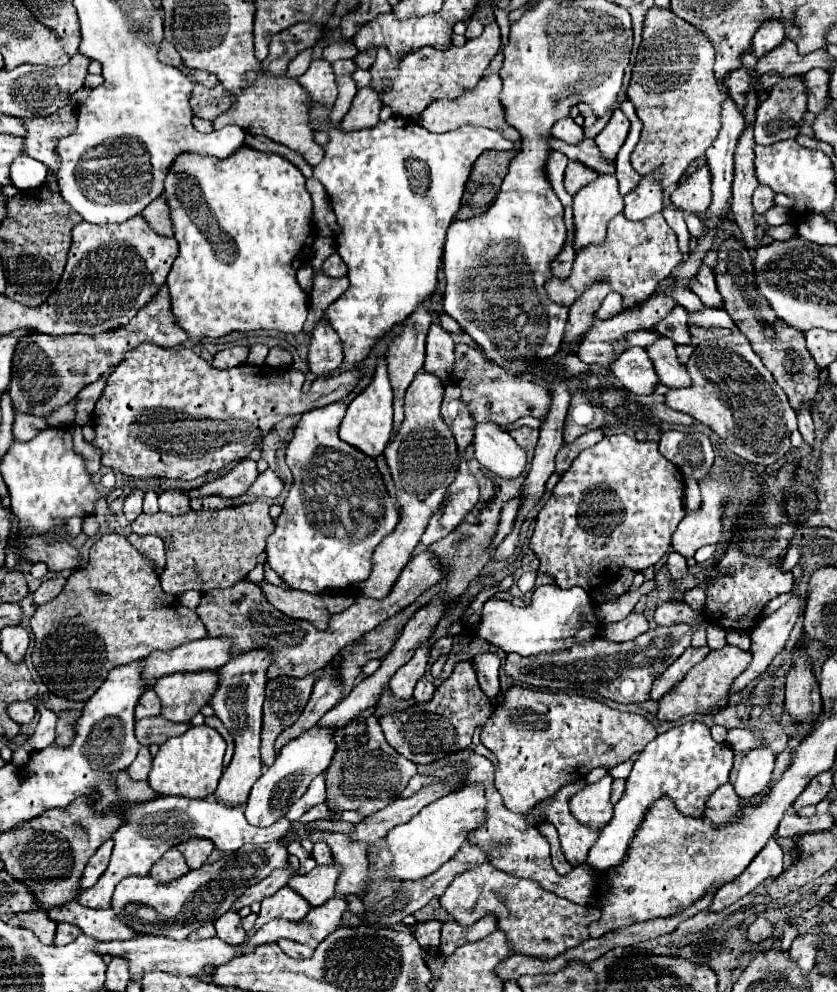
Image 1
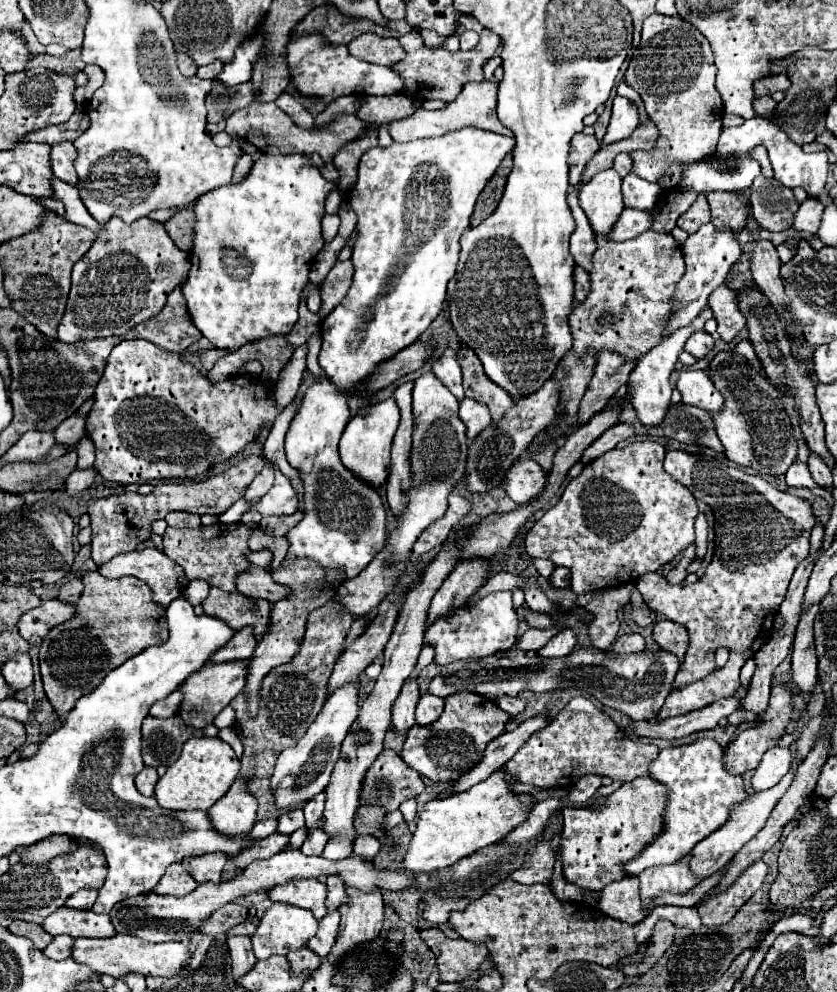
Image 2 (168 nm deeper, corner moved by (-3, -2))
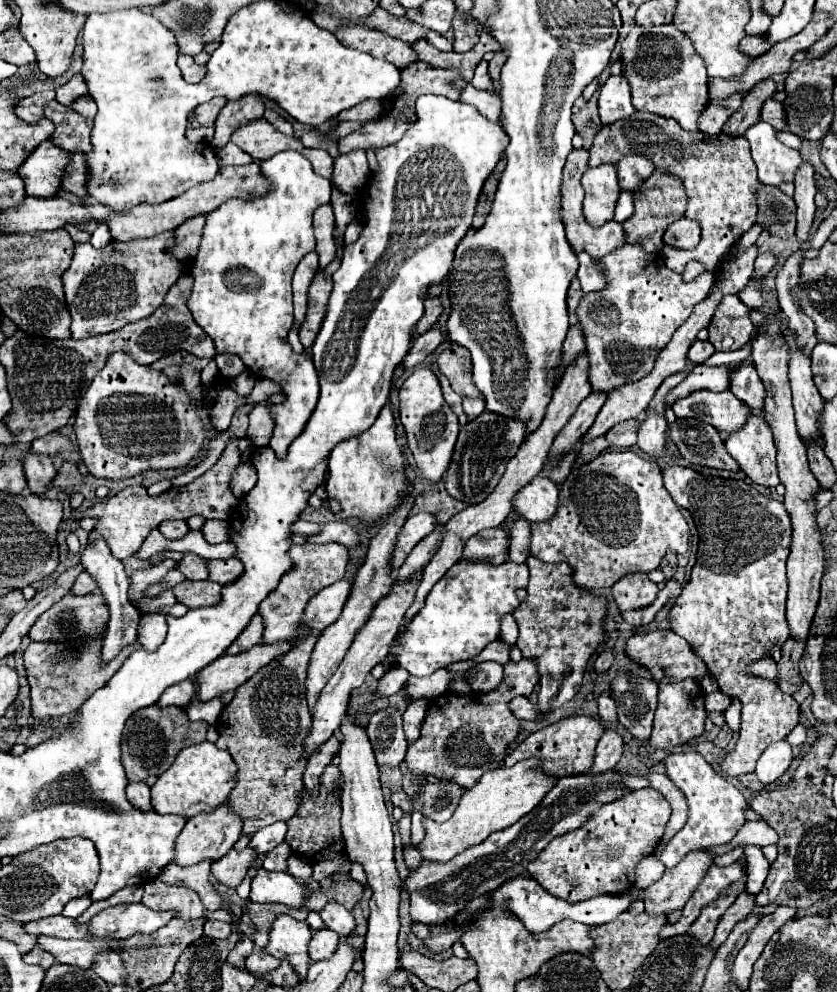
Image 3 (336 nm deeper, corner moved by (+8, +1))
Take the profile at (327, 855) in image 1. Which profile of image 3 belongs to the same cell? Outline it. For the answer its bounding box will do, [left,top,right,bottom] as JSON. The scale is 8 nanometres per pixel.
[320,901,356,935]

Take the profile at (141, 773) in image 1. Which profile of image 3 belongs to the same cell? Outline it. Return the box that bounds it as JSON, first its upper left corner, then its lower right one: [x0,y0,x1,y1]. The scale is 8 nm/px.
[126,781,152,811]

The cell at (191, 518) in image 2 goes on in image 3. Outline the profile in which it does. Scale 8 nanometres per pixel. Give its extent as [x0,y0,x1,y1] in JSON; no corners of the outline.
[158,519,190,541]

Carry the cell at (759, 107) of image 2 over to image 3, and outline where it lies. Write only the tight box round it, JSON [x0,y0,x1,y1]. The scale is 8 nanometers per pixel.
[760,99,786,129]

